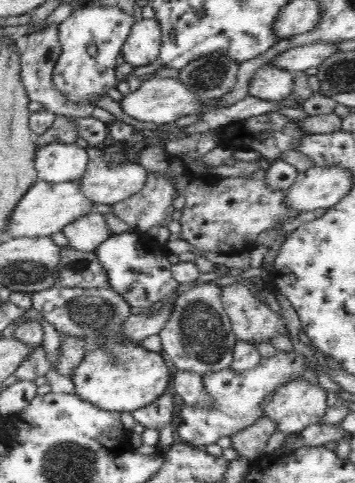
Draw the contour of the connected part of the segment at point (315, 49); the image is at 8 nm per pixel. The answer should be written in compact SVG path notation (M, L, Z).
M312 43L287 49L273 57L269 63L282 67L290 73L304 72L311 67L318 67L327 57L334 55L339 43Z

